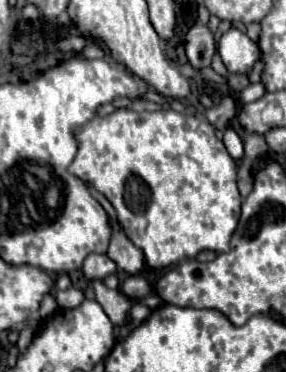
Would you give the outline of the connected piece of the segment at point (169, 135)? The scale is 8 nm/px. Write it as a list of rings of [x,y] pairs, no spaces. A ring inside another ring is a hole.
[[[115,109],[113,113],[105,115],[105,117],[99,117],[95,115],[85,127],[77,127],[75,131],[75,139],[77,139],[77,155],[73,159],[73,163],[69,165],[69,171],[71,175],[77,175],[83,183],[87,185],[93,185],[99,193],[103,193],[109,203],[115,207],[117,211],[117,219],[125,231],[125,235],[129,237],[129,241],[133,241],[133,245],[137,249],[143,251],[143,257],[145,257],[145,263],[153,269],[163,269],[163,267],[169,267],[185,257],[193,259],[197,257],[199,251],[215,251],[215,253],[223,253],[229,249],[229,239],[237,227],[237,221],[239,221],[239,215],[241,215],[241,195],[239,195],[239,189],[237,189],[237,163],[235,159],[227,153],[225,145],[221,139],[217,139],[215,135],[215,129],[209,125],[209,121],[205,119],[199,119],[195,115],[185,115],[185,113],[177,113],[173,109],[161,109],[161,111],[143,111],[143,113],[137,113],[137,111],[131,111],[131,109]]]

